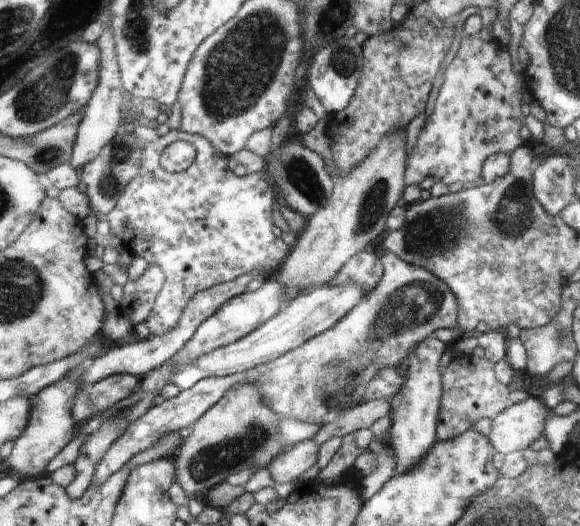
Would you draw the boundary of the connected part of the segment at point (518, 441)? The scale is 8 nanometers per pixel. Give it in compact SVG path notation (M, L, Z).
M530 396L493 416L487 438L501 454L523 451L543 437L543 424L550 414L541 398Z

